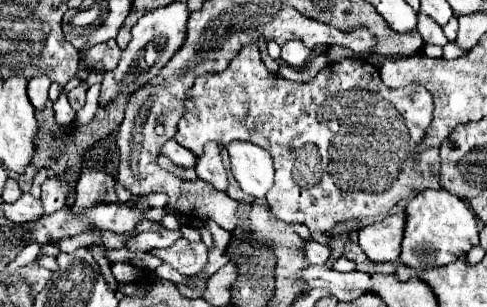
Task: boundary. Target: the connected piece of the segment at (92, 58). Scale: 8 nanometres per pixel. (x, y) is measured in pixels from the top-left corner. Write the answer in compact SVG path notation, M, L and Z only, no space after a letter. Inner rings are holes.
M109 40L99 46L91 46L89 50L81 52L81 60L91 72L109 72L121 60L121 48L115 40Z

